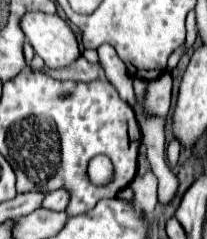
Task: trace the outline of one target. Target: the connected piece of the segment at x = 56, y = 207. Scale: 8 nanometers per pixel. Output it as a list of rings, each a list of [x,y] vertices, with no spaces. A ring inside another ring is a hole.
[[[58,189],[54,193],[48,193],[44,195],[44,203],[42,207],[44,209],[50,209],[50,211],[64,211],[68,205],[68,193],[64,189]]]

